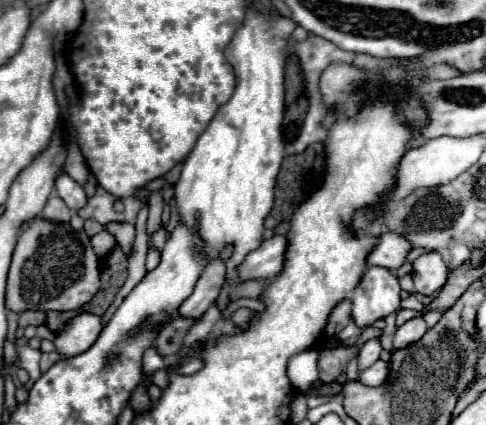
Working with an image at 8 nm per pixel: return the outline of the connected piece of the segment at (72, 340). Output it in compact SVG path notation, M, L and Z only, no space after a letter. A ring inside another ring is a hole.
M81 313L67 321L65 331L55 337L55 347L61 355L73 357L87 351L99 337L103 329L103 319L95 313Z

